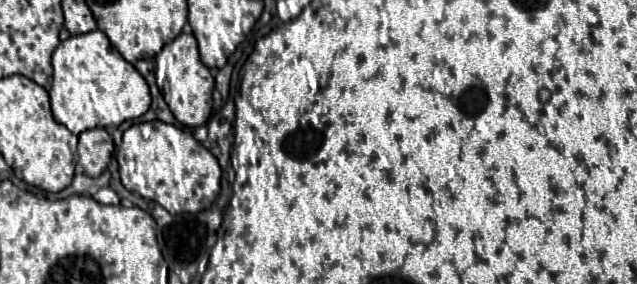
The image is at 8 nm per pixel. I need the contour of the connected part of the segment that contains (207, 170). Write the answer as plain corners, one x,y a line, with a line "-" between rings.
160,120
130,126
122,136
116,159
121,183
130,192
154,200
172,214
200,212
212,206
220,192
222,169
218,160
192,134

